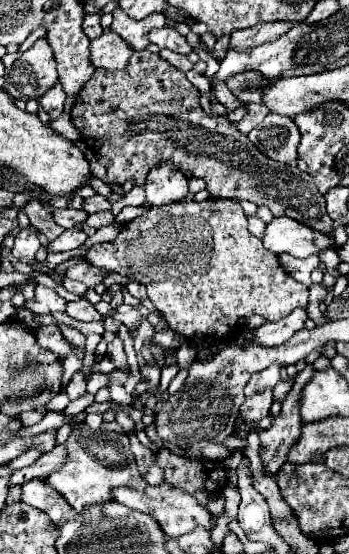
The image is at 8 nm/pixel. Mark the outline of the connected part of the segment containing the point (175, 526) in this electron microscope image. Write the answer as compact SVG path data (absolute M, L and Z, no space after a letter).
M167 484L149 486L143 494L137 492L137 490L129 490L129 488L117 488L113 492L113 500L125 504L131 510L139 510L139 512L145 512L145 514L153 516L161 524L163 532L167 536L173 536L173 538L183 536L187 532L193 532L193 528L197 528L197 526L203 526L205 530L211 530L211 526L215 522L215 516L205 506L197 504L197 500L193 496L189 496L189 494L185 494L177 488L171 488Z

